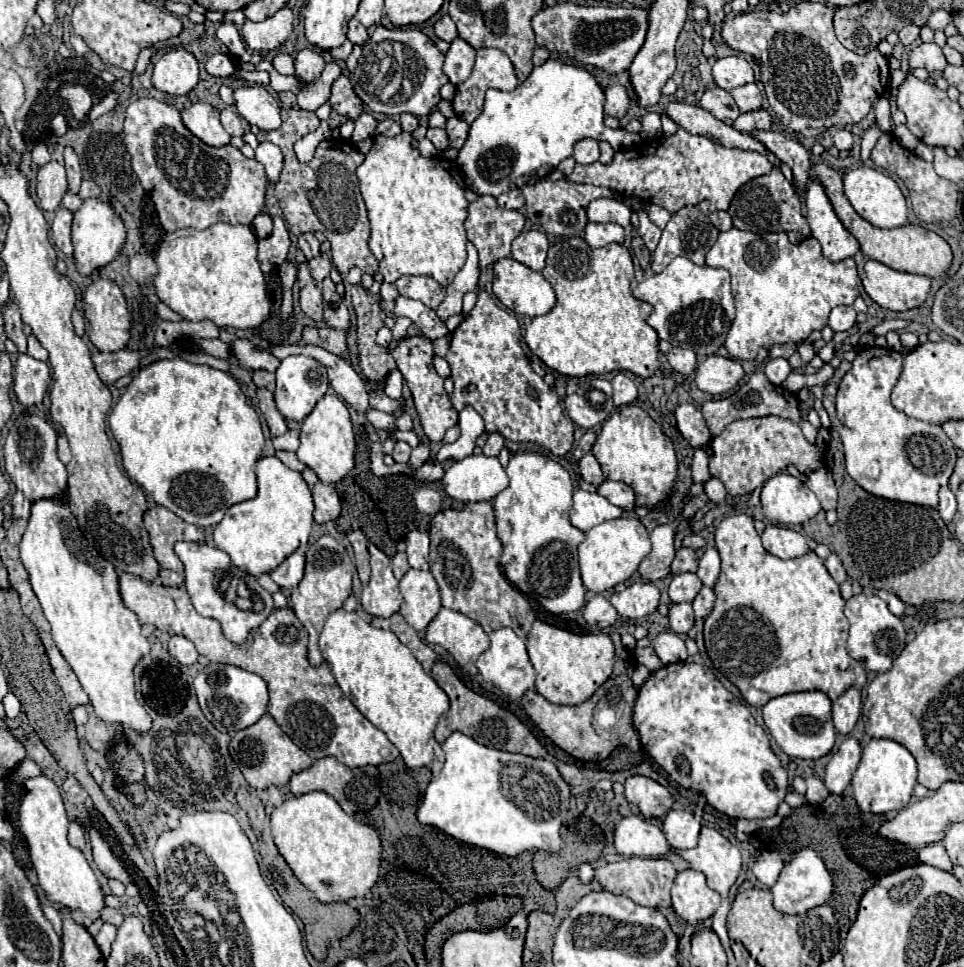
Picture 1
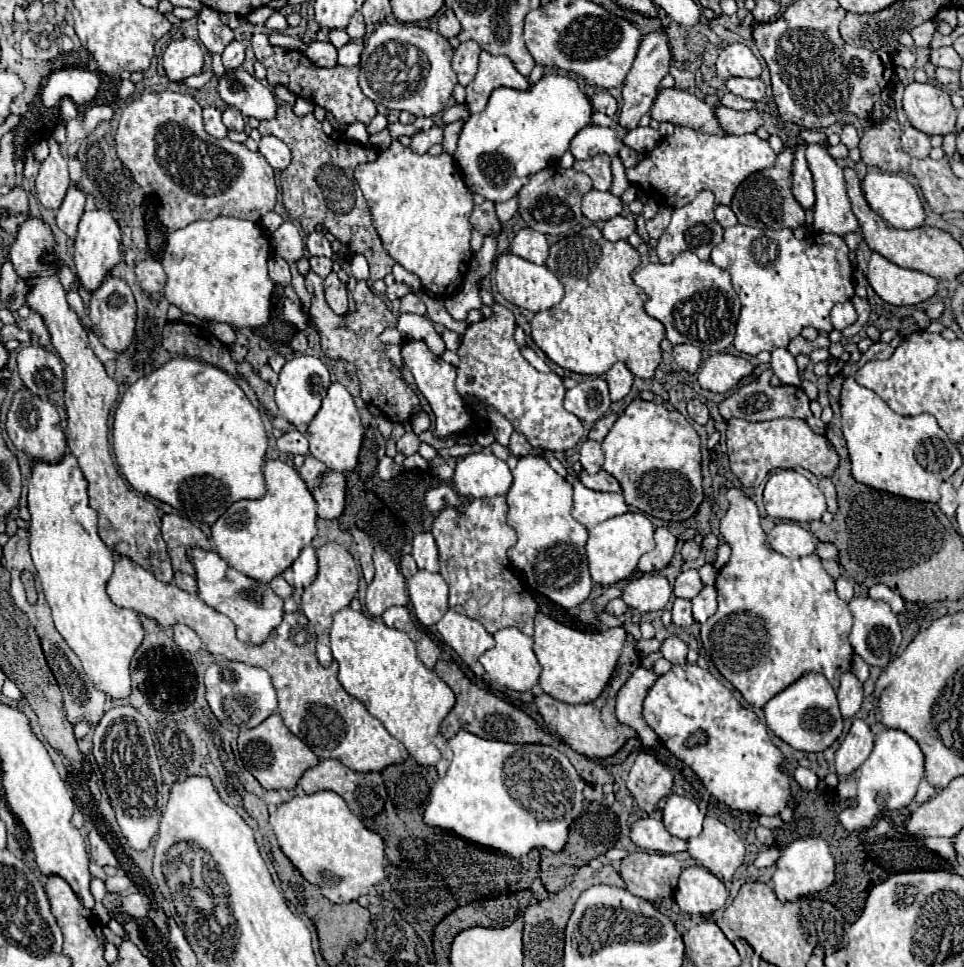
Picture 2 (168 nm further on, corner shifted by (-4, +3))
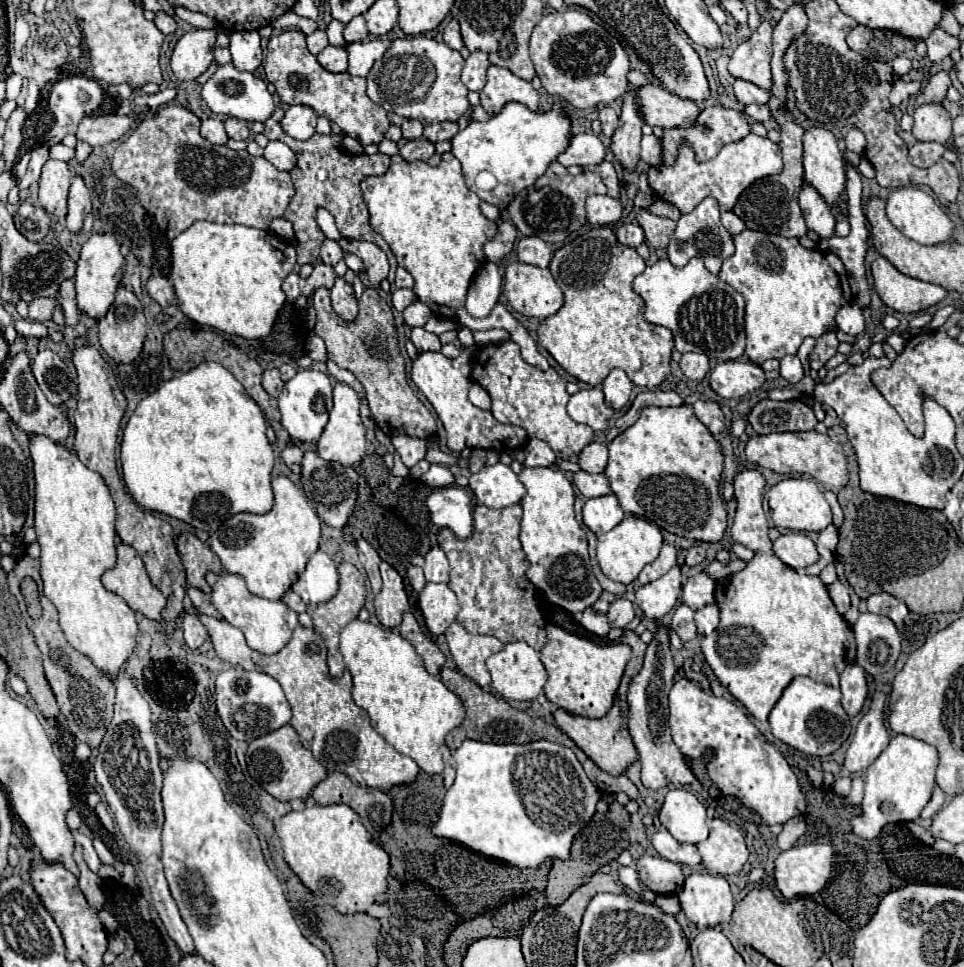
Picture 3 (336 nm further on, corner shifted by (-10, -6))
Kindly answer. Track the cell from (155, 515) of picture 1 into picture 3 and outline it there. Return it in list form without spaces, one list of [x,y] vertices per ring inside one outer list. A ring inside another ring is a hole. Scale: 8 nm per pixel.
[[[192,534],[178,536],[176,548],[178,548],[178,554],[182,558],[188,584],[192,584],[194,588],[200,588],[202,592],[210,592],[210,586],[206,584],[204,574],[208,570],[220,572],[222,570],[220,558],[210,550],[210,546],[206,546],[204,542],[200,542]]]

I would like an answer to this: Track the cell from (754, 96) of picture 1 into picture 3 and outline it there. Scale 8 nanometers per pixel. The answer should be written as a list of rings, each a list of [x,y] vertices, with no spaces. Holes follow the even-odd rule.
[[[736,80],[734,82],[734,94],[740,104],[768,104],[770,94],[746,80]]]

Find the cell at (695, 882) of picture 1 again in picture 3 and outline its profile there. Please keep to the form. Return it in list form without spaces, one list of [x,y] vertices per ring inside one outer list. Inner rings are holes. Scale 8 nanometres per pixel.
[[[690,874],[678,892],[682,912],[698,928],[716,926],[730,920],[734,898],[728,882],[722,876]]]

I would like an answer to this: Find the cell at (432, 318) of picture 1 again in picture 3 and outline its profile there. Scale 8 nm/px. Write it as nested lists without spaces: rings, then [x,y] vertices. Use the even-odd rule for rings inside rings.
[[[416,300],[404,310],[404,322],[408,326],[424,326],[428,322],[430,314],[432,314],[430,308],[426,304],[422,304],[420,300]]]

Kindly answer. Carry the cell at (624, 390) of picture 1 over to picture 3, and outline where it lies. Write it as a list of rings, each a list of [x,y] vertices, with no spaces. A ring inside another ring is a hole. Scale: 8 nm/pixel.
[[[614,368],[608,378],[602,382],[602,390],[606,396],[606,404],[612,406],[614,410],[622,410],[626,406],[626,402],[630,400],[634,384],[630,382],[630,378],[626,376],[624,370]]]

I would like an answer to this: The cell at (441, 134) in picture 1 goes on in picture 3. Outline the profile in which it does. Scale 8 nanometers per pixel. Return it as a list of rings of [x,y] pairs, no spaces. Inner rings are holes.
[[[418,138],[418,140],[410,140],[404,146],[400,146],[400,156],[404,160],[430,160],[430,156],[434,154],[434,144],[428,142],[426,138]]]

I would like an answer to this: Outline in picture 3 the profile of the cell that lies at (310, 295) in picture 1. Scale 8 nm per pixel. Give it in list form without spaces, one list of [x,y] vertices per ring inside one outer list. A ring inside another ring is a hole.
[[[318,288],[314,292],[314,308],[316,308],[316,328],[314,332],[326,342],[328,356],[340,366],[356,374],[356,378],[366,388],[366,398],[372,410],[372,418],[378,428],[392,436],[408,434],[418,438],[430,438],[436,434],[436,418],[428,412],[428,408],[418,400],[414,390],[408,384],[404,358],[398,350],[398,332],[394,328],[394,316],[386,300],[374,288],[366,288],[360,298],[360,314],[354,322],[344,322],[330,306],[330,294],[326,288]]]

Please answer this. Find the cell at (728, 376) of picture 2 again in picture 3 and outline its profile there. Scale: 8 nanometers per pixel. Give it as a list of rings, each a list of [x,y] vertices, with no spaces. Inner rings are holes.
[[[728,360],[710,372],[710,388],[720,398],[742,398],[764,384],[764,370],[758,364]]]

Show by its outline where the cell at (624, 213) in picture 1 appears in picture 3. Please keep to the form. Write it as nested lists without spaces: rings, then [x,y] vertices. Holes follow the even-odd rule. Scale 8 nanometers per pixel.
[[[590,196],[586,200],[586,216],[594,226],[610,226],[622,218],[622,204],[610,196]]]

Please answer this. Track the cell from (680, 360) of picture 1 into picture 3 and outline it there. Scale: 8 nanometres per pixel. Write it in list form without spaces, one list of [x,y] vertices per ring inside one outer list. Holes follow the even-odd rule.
[[[696,352],[682,354],[680,368],[682,368],[682,372],[684,372],[690,380],[702,380],[702,378],[708,374],[708,370],[710,370],[708,356],[706,356],[706,354],[696,354]]]

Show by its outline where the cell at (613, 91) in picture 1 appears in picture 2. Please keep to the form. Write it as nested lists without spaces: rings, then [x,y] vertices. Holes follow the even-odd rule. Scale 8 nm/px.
[[[602,91],[602,93],[596,93],[592,99],[590,99],[594,111],[600,111],[600,113],[606,113],[608,117],[612,117],[618,109],[618,101],[608,93],[608,91]]]

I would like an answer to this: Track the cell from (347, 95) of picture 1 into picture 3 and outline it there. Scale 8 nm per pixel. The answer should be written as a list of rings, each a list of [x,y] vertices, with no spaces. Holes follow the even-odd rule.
[[[288,30],[280,36],[270,38],[264,70],[266,78],[276,86],[276,92],[282,102],[310,106],[318,116],[336,122],[344,130],[344,134],[356,138],[362,146],[380,144],[386,130],[390,128],[386,110],[366,96],[366,78],[350,76],[348,72],[332,74],[324,70],[318,64],[316,56],[308,52],[306,36],[298,30]]]

